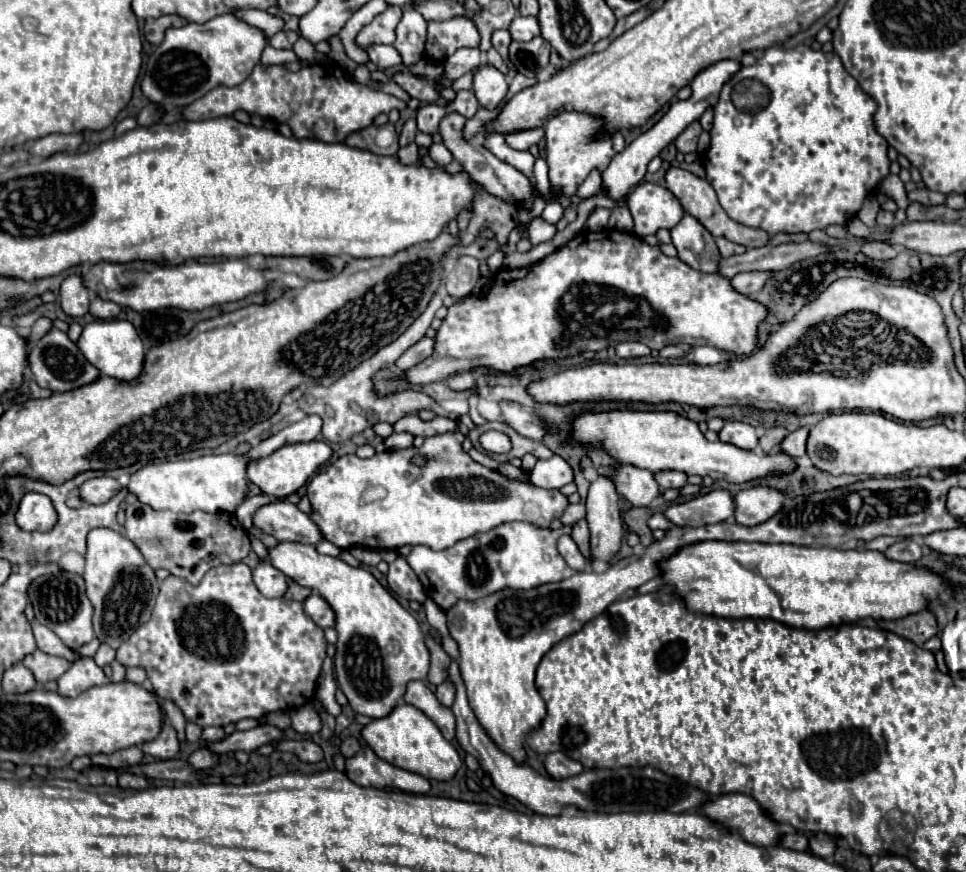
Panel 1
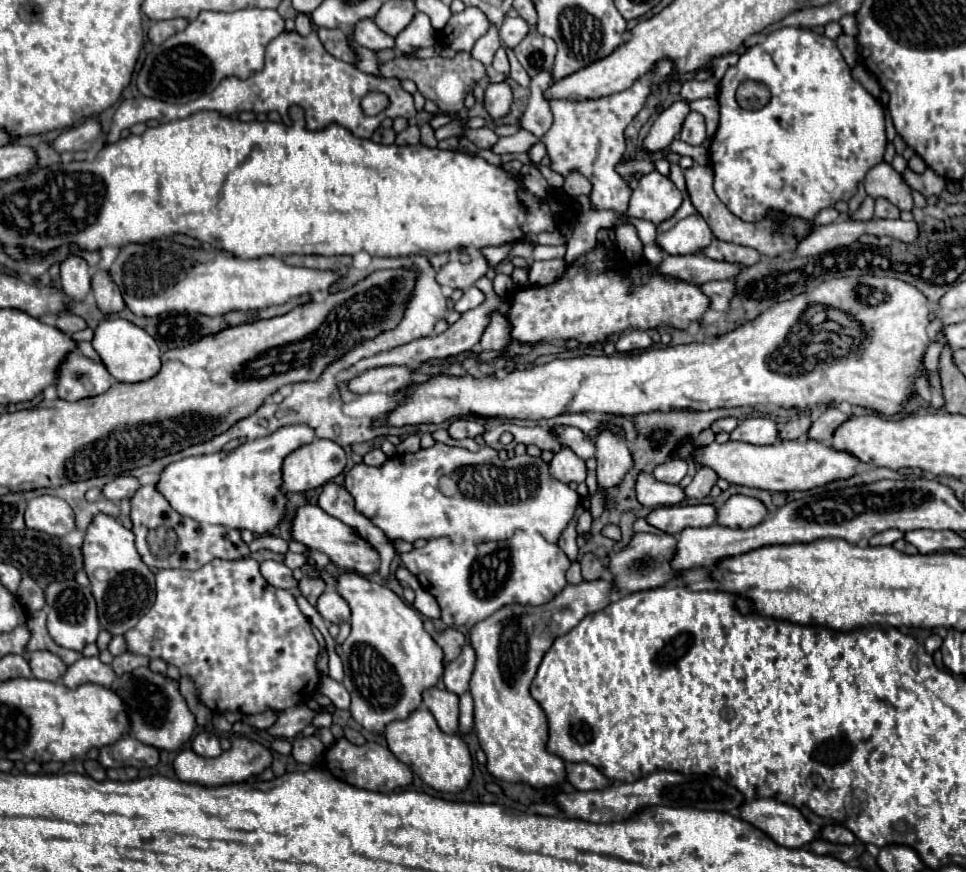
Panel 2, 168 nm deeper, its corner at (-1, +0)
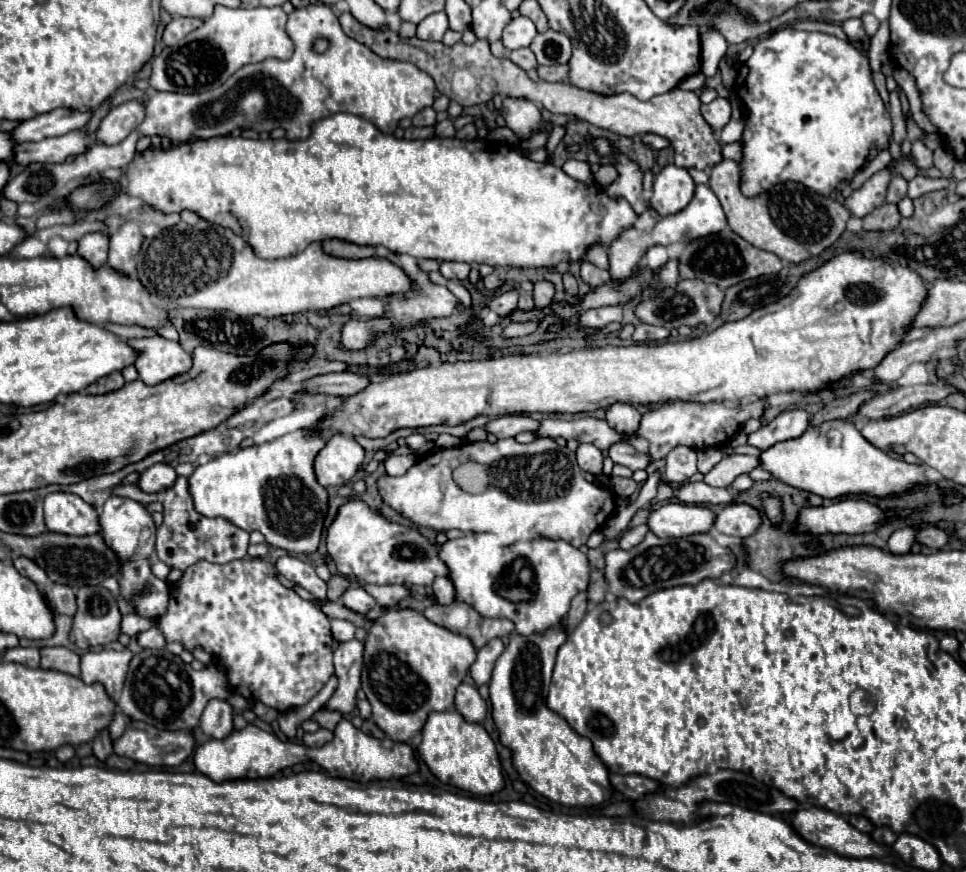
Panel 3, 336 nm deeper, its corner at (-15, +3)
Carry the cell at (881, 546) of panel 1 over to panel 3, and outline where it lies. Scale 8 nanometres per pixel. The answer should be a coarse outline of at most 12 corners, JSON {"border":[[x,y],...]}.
{"border":[[935,526],[921,528],[915,540],[939,550],[949,542],[947,532]]}

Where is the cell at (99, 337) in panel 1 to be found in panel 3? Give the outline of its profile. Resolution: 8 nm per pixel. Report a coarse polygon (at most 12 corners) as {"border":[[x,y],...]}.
{"border":[[161,336],[127,342],[145,384],[191,368],[191,354]]}

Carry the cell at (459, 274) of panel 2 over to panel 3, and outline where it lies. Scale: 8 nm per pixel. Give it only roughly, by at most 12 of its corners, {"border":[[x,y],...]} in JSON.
{"border":[[441,262],[439,270],[449,280],[465,280],[469,264]]}

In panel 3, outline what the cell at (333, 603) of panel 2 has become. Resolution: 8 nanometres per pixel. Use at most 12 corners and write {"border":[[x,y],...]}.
{"border":[[349,588],[343,604],[359,614],[377,606],[365,588]]}

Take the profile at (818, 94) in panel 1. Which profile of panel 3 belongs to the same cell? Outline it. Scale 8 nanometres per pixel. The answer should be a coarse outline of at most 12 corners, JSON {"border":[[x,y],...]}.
{"border":[[777,30],[739,66],[741,190],[829,196],[889,146],[869,60]]}

